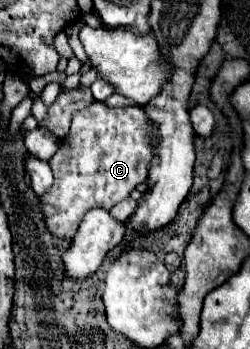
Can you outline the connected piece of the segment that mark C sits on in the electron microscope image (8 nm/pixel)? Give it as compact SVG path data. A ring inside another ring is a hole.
M94 101L86 109L78 111L72 117L68 137L62 139L58 153L48 161L52 171L54 171L54 185L52 185L52 189L48 189L48 193L44 193L44 197L38 197L40 199L40 213L48 225L48 231L54 237L72 239L78 223L82 221L82 217L90 209L108 211L118 201L126 199L134 191L136 185L144 183L148 177L148 163L152 159L152 147L150 147L152 133L154 133L154 127L148 123L144 111L138 107L110 109L104 103Z

